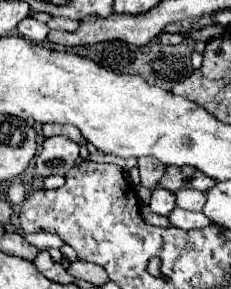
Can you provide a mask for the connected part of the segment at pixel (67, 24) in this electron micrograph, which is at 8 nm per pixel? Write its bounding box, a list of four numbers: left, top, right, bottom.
[47,18,79,32]

